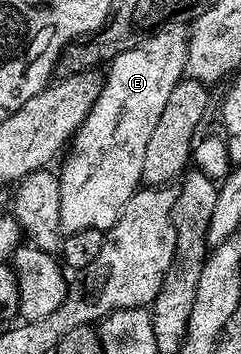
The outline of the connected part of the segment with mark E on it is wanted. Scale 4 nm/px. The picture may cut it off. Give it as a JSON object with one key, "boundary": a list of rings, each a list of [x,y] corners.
{"boundary":[[[160,29],[154,35],[150,35],[147,39],[142,39],[137,45],[133,45],[133,49],[125,49],[125,53],[116,55],[110,60],[108,71],[105,71],[103,81],[103,92],[99,95],[94,106],[91,107],[91,114],[87,116],[87,120],[79,126],[79,130],[75,132],[69,143],[69,151],[72,155],[63,163],[63,171],[58,172],[59,188],[61,189],[61,209],[59,210],[59,225],[64,232],[70,233],[77,229],[97,229],[106,232],[117,221],[117,217],[121,217],[121,213],[125,209],[125,205],[129,201],[129,197],[133,197],[135,192],[140,190],[141,180],[143,178],[143,166],[145,165],[145,148],[149,145],[149,136],[153,134],[153,128],[157,126],[157,121],[161,117],[161,113],[165,109],[165,101],[169,101],[169,93],[173,93],[173,89],[179,84],[180,79],[184,78],[187,67],[187,44],[182,34],[171,31],[175,29]]]}

